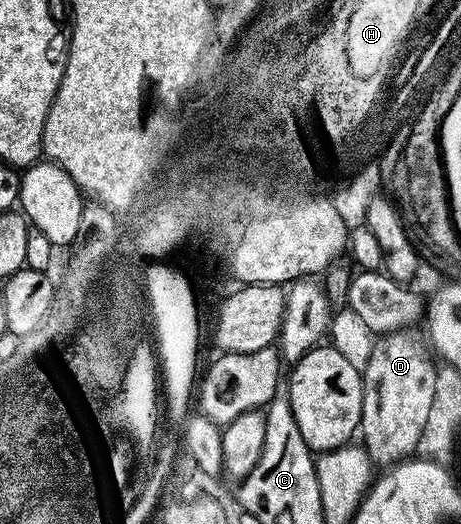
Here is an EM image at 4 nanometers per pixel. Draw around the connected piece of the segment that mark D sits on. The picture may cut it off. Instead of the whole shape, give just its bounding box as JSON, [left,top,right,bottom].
[358,328,437,464]

